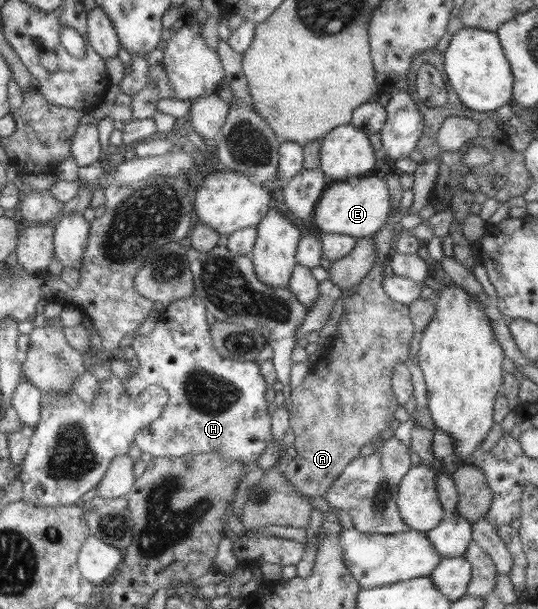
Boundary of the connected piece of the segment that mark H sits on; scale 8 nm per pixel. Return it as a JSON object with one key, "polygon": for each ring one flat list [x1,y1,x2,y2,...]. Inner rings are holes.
{"polygon":[[196,293,174,300,158,314,156,328,149,335,138,336,132,346,139,361,136,373,125,380,126,391,136,398,151,385,166,388,169,400,164,411,148,427,138,431,135,444,142,453,156,458,173,458,188,454,201,454,216,450,226,460,242,460,250,464,258,459,272,438,271,416,268,412,266,391,269,386,255,361,234,362,224,359,214,347,210,336,211,326,206,316,206,306]]}

